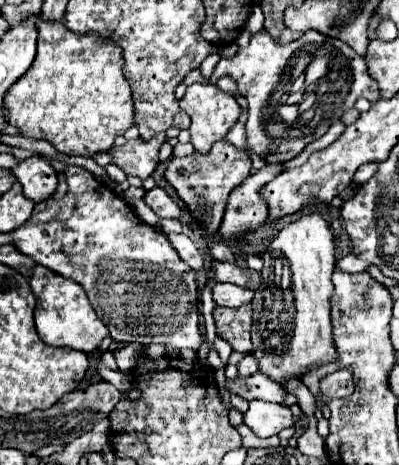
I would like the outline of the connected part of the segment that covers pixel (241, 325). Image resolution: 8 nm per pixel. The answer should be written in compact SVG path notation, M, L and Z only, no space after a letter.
M244 304L240 308L216 308L214 320L218 334L234 348L234 352L252 352L250 326L252 326L252 306Z

